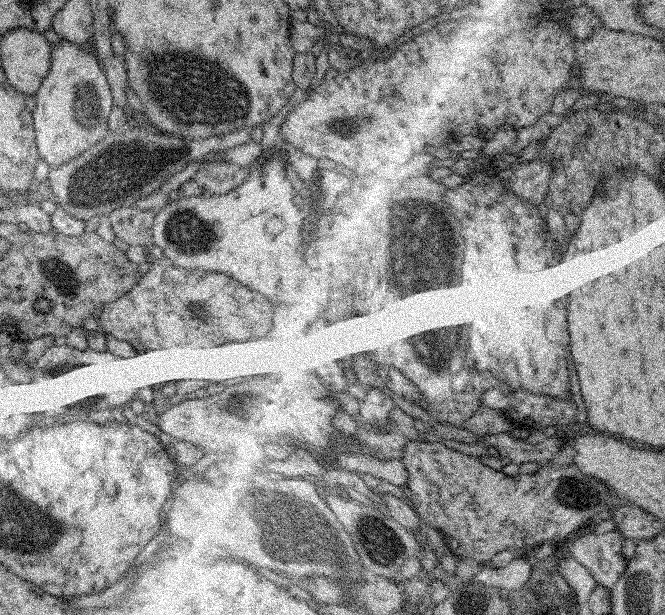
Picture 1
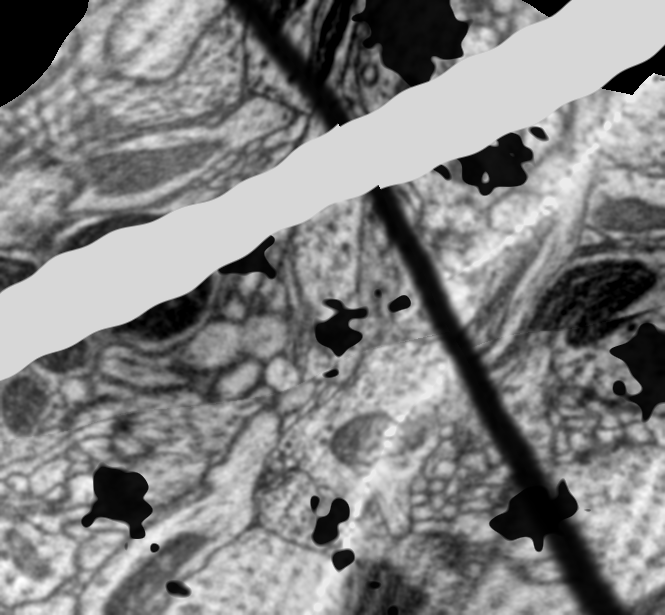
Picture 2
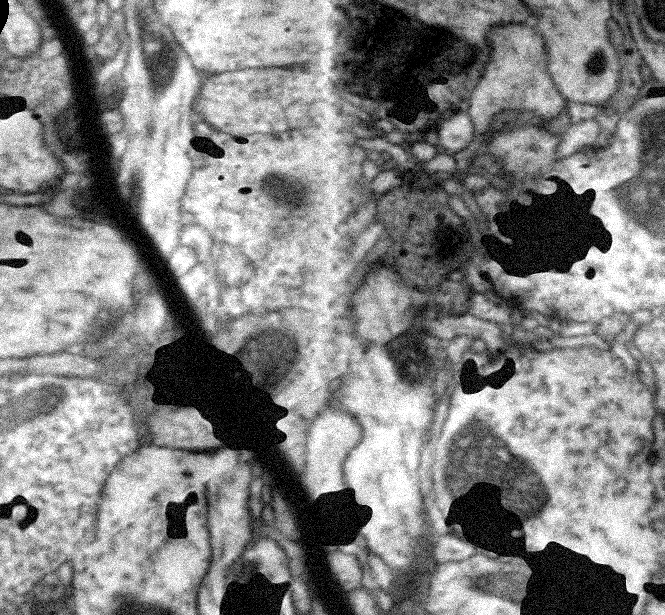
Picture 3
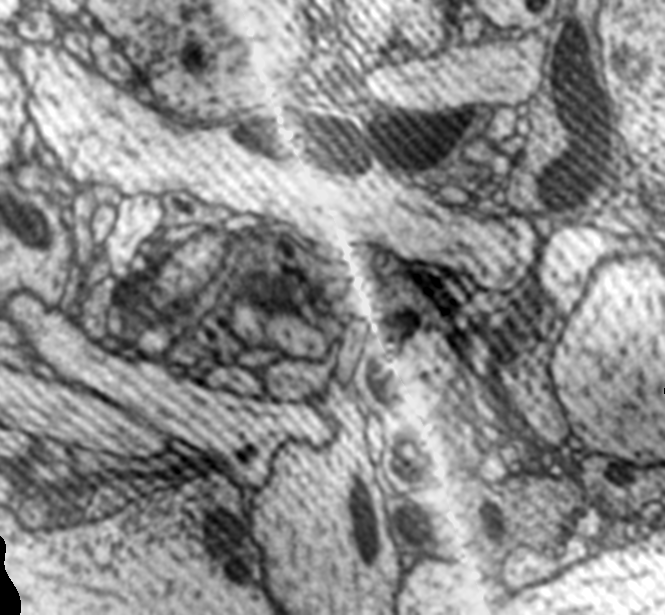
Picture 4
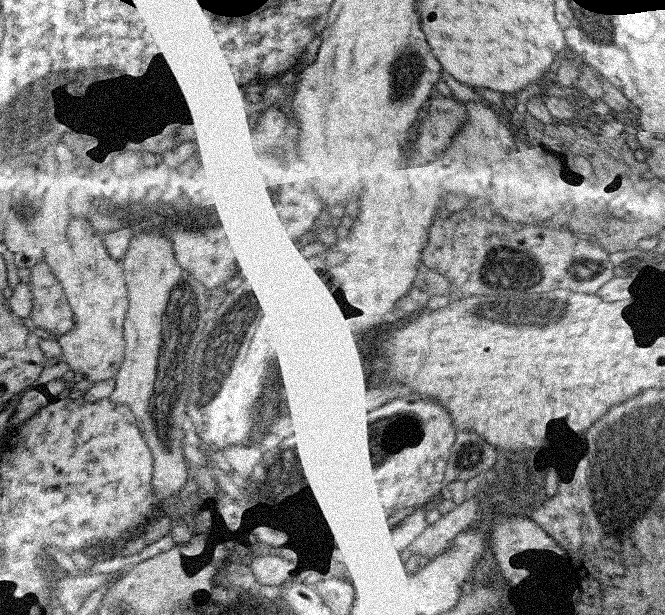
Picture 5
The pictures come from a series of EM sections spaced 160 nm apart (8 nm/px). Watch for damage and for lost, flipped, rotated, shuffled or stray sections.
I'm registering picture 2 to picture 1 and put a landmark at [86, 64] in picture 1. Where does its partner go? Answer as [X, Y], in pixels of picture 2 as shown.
[655, 224]

